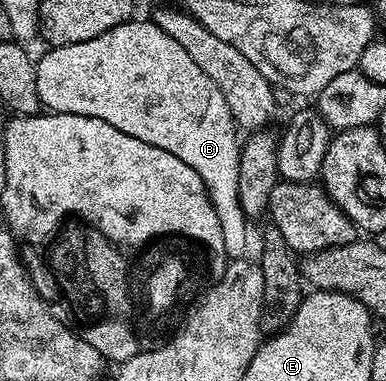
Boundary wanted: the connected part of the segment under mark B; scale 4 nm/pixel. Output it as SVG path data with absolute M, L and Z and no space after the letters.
M127 19L120 26L103 30L99 36L88 36L84 42L47 47L47 52L36 60L36 90L39 91L41 107L52 112L100 118L108 122L108 126L116 126L116 130L124 130L124 134L132 134L132 138L140 138L140 142L160 146L160 150L176 154L180 162L188 162L188 166L192 166L192 170L196 170L206 183L210 204L216 210L216 218L220 218L227 257L245 257L248 218L238 204L242 150L240 132L229 112L228 103L216 84L192 62L191 55L175 39L170 38L152 19L138 19Z

